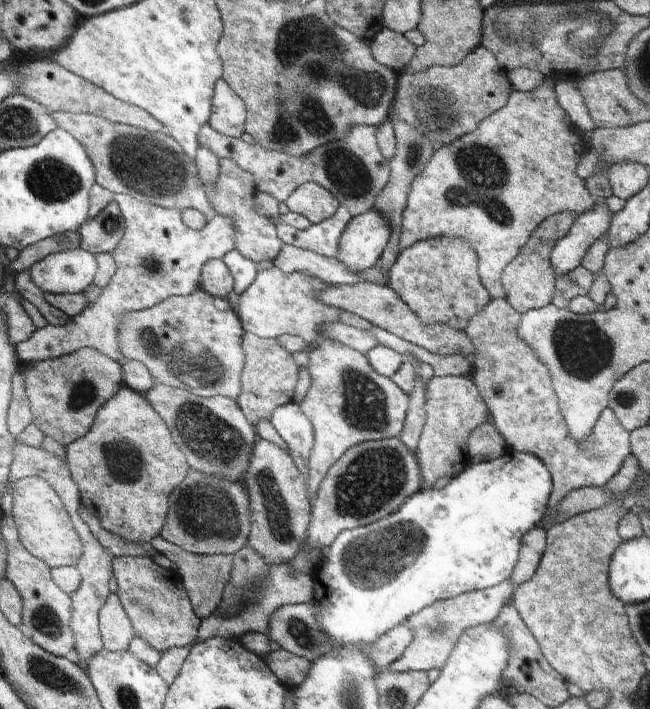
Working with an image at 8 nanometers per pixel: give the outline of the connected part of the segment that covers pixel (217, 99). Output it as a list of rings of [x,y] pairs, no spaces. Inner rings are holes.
[[[223,79],[217,80],[214,92],[212,113],[207,124],[222,135],[241,137],[247,120],[245,103]]]

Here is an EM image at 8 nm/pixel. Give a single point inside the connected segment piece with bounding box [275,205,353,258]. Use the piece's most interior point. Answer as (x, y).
(323, 238)

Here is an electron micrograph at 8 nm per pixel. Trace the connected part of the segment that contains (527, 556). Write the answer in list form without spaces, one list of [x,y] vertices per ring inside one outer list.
[[[539,524],[522,538],[519,560],[509,580],[512,589],[515,590],[524,582],[530,581],[536,573],[546,547],[546,534],[546,527]]]

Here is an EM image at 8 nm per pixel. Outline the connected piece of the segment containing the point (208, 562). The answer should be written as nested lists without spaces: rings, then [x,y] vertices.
[[[155,537],[149,544],[158,554],[164,555],[178,567],[176,575],[183,584],[196,617],[204,620],[217,613],[224,588],[228,585],[231,578],[233,566],[231,556],[188,553],[161,537]]]

